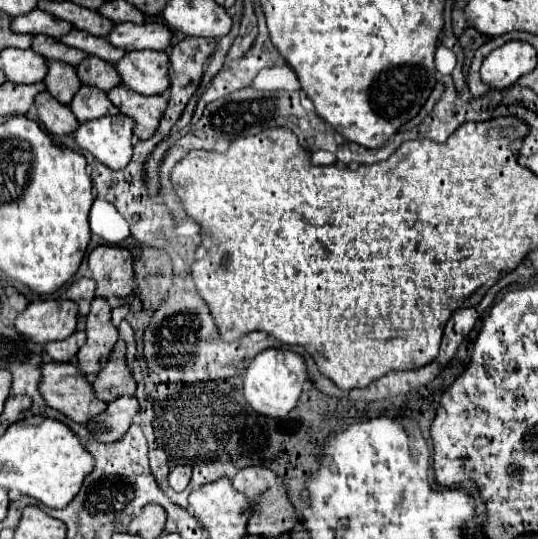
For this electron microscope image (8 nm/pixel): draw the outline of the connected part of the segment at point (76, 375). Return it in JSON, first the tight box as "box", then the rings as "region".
{"box":[39,363,105,423],"region":[[[43,363],[41,365],[41,379],[39,379],[39,393],[51,409],[61,411],[65,417],[69,417],[75,423],[87,423],[89,417],[93,417],[105,409],[105,401],[99,401],[93,395],[91,383],[71,363]]]}

